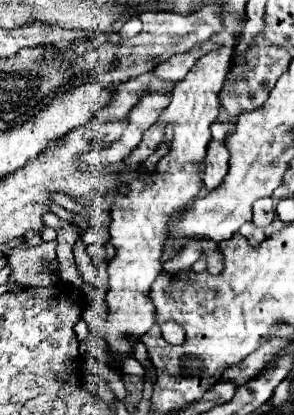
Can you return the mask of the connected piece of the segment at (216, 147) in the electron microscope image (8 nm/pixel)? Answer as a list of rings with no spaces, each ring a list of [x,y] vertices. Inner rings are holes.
[[[211,140],[207,148],[208,154],[204,158],[204,184],[208,190],[218,186],[228,170],[228,149],[224,142]]]

